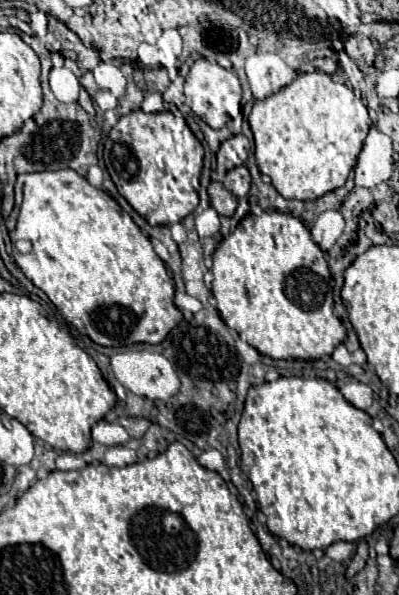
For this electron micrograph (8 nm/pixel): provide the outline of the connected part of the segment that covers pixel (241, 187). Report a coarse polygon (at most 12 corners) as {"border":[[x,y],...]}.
{"border":[[245,166],[227,173],[223,185],[237,198],[247,196],[251,174]]}

